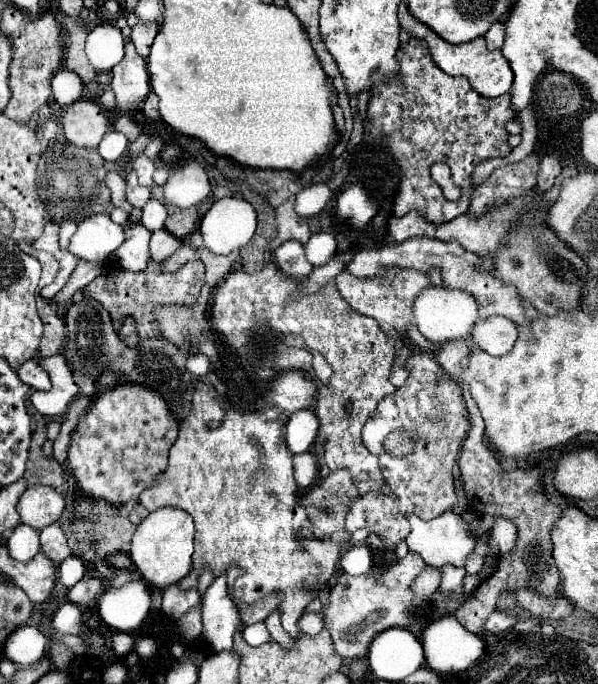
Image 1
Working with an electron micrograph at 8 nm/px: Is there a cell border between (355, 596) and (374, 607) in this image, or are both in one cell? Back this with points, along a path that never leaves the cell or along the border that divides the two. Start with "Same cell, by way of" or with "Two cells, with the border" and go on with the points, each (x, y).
Same cell, by way of (364, 600)

